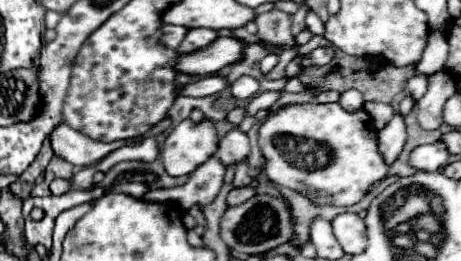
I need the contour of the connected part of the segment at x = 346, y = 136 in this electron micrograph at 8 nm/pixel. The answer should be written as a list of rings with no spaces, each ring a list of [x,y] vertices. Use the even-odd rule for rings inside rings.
[[[300,104],[278,110],[260,126],[260,148],[266,158],[264,174],[268,176],[268,180],[292,188],[316,204],[334,204],[334,206],[356,204],[364,198],[364,194],[374,182],[382,180],[388,174],[388,166],[384,164],[378,152],[378,136],[370,116],[364,110],[358,110],[354,114],[344,112],[338,104]],[[304,138],[324,144],[330,150],[328,162],[326,162],[326,152],[304,152]]]

